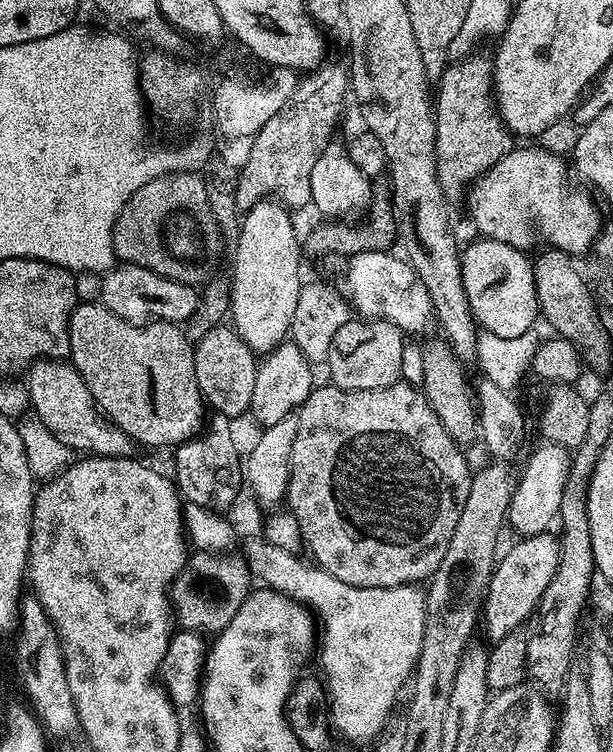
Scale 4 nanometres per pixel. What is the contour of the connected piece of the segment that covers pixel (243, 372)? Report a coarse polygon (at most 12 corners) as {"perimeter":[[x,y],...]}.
{"perimeter":[[235,328],[195,341],[200,394],[213,413],[251,409],[258,356]]}

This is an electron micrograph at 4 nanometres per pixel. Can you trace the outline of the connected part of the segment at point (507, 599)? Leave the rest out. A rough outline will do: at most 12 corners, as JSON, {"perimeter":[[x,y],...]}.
{"perimeter":[[517,539],[499,557],[482,607],[492,642],[528,620],[560,541]]}

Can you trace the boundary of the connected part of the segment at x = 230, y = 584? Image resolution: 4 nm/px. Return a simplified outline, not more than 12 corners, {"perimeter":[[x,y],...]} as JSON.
{"perimeter":[[193,551],[172,580],[181,629],[219,634],[254,588],[243,555]]}

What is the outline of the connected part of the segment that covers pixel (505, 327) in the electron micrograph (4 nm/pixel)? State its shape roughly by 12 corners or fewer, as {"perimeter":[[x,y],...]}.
{"perimeter":[[487,238],[458,275],[477,325],[502,339],[539,317],[533,263]]}

